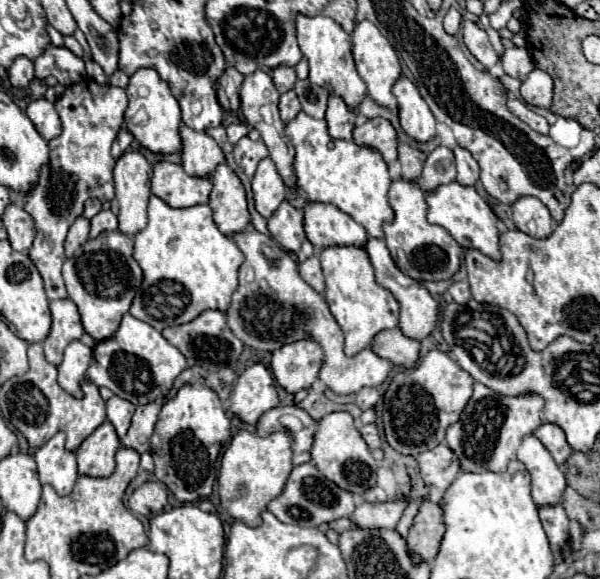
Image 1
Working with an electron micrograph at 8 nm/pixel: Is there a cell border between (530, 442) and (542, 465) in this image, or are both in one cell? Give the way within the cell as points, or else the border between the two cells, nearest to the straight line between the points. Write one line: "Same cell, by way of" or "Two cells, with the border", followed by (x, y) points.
Same cell, by way of (530, 457)

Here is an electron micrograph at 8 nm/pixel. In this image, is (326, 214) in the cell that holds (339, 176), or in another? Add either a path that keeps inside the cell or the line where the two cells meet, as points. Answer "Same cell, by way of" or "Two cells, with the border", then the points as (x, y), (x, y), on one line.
Two cells, with the border (307, 201), (335, 205), (343, 213), (347, 213), (357, 223), (363, 225), (370, 236)

